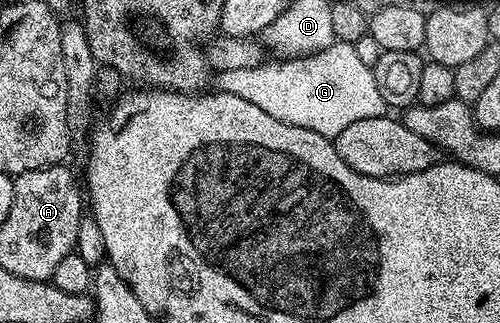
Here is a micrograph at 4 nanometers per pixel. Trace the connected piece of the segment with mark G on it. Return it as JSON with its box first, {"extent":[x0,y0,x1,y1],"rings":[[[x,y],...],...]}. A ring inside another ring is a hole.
{"extent":[213,41,388,140],"rings":[[[336,41],[319,53],[287,58],[281,62],[263,62],[259,67],[216,72],[213,76],[214,89],[254,103],[271,118],[313,129],[332,140],[352,122],[388,113],[388,104],[375,84],[373,69],[362,63],[354,44]]]}

